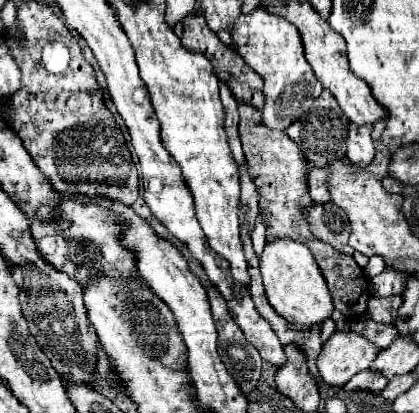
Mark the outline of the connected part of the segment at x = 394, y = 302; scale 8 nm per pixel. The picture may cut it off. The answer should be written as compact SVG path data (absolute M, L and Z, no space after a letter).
M390 295L390 297L370 297L368 299L368 311L366 315L378 323L394 323L396 313L402 305L400 295Z

